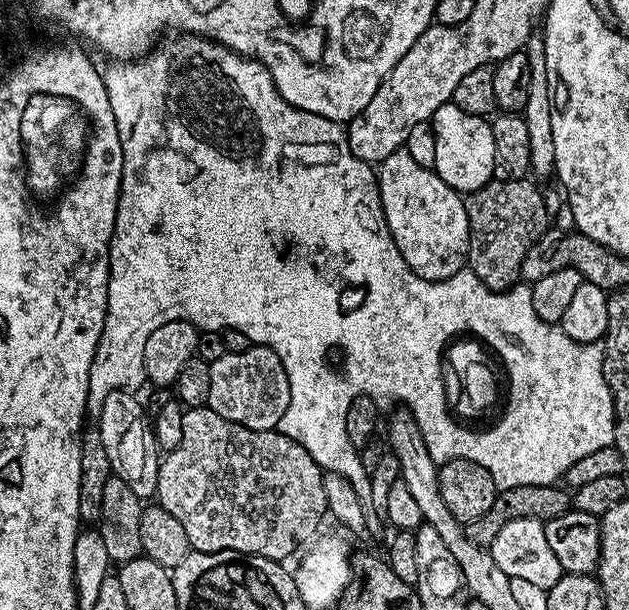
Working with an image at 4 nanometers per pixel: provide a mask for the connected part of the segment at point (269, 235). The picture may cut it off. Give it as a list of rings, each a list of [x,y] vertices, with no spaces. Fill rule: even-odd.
[[[177,34],[174,37],[166,44],[158,43],[157,49],[146,51],[135,60],[110,63],[110,68],[103,72],[111,114],[115,114],[115,126],[119,128],[123,146],[123,170],[115,230],[109,240],[105,325],[91,362],[87,405],[90,413],[100,413],[107,394],[137,390],[140,384],[144,385],[143,346],[147,346],[147,338],[167,322],[186,320],[207,332],[222,333],[227,328],[243,330],[250,345],[261,344],[279,354],[283,370],[287,370],[291,402],[289,412],[283,414],[276,431],[299,442],[299,446],[303,446],[303,450],[307,450],[313,461],[326,472],[333,471],[333,440],[341,440],[341,416],[347,418],[347,406],[351,406],[356,396],[372,396],[382,401],[394,396],[401,403],[398,405],[412,412],[413,421],[419,426],[423,442],[437,465],[449,460],[479,462],[479,466],[495,478],[498,489],[557,484],[579,458],[591,454],[591,450],[613,444],[613,391],[605,380],[605,350],[600,343],[576,344],[567,338],[567,334],[555,330],[554,325],[532,315],[528,283],[518,282],[511,288],[494,290],[468,270],[456,272],[446,280],[434,281],[414,274],[389,233],[374,169],[354,154],[349,145],[349,133],[338,121],[288,104],[274,86],[271,74],[259,61],[240,56],[208,36]],[[349,287],[365,288],[365,296],[357,300],[357,312],[353,312],[352,294],[345,292]]]

